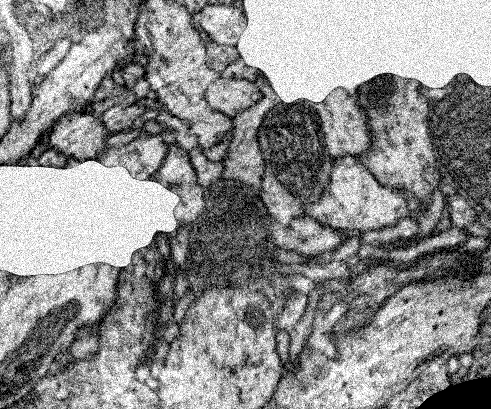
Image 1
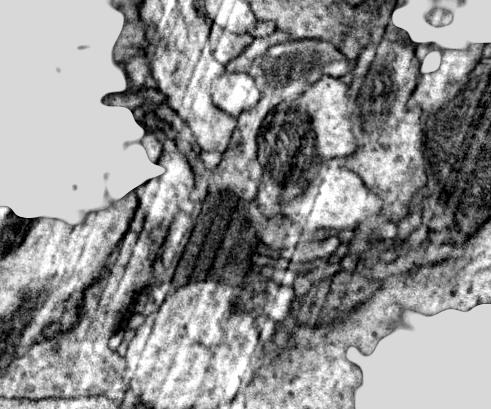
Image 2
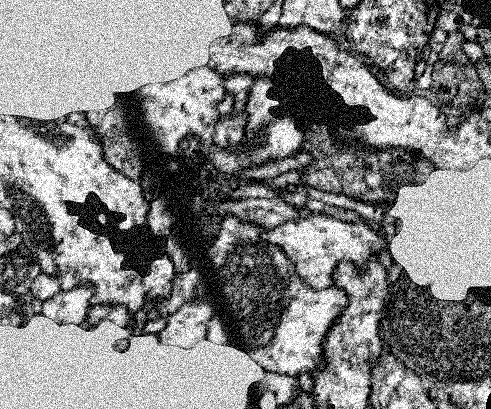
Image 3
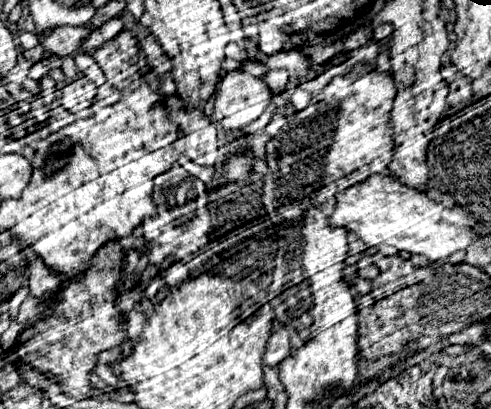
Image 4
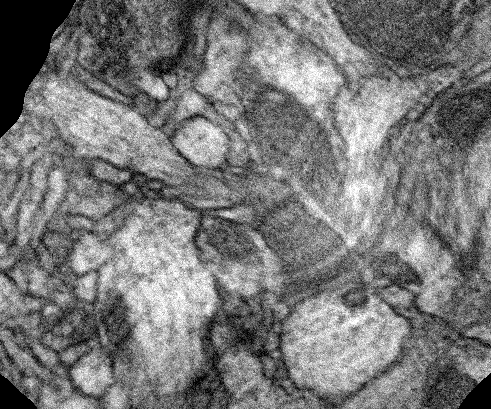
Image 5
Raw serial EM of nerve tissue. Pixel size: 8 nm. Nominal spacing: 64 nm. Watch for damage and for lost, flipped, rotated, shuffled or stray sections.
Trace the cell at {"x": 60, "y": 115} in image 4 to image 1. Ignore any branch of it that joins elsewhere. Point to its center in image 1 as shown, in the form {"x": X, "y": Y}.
{"x": 51, "y": 161}

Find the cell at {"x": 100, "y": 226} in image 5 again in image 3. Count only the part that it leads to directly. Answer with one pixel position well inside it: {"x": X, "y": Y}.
{"x": 116, "y": 316}

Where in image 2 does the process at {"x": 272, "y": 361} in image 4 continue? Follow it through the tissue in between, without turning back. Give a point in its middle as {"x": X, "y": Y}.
{"x": 277, "y": 298}

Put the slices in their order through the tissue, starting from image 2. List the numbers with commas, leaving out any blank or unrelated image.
2, 1, 3, 5, 4

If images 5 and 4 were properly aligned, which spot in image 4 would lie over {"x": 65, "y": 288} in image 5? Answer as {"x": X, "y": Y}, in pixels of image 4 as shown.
{"x": 46, "y": 103}

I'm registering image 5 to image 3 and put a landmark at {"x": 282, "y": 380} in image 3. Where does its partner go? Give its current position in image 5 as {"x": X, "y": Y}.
{"x": 245, "y": 51}

